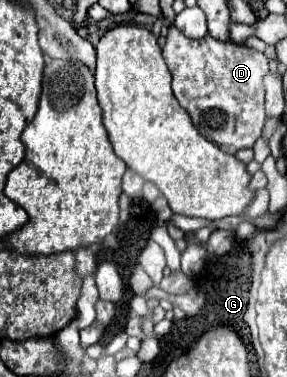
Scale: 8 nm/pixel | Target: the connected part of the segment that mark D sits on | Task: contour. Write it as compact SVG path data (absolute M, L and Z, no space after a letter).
M174 26L168 30L162 54L172 72L174 96L190 114L198 132L228 154L236 154L240 148L252 148L266 120L262 80L268 74L268 58L248 46L218 42L210 36L186 40Z

